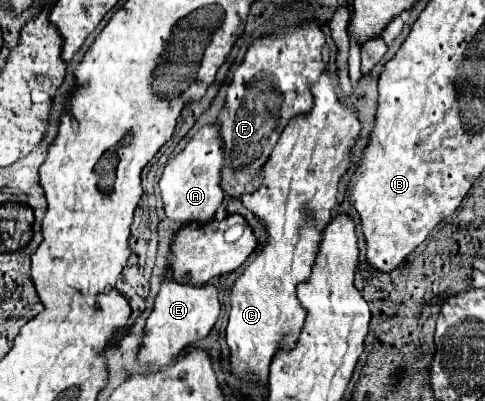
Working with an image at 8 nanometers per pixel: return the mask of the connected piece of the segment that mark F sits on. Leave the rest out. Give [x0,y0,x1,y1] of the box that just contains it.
[220,22,324,198]

